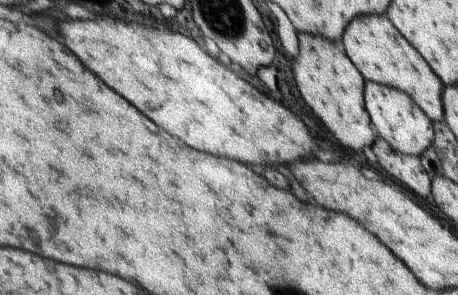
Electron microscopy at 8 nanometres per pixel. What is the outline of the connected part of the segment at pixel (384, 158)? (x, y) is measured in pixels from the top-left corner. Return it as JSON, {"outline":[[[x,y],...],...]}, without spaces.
{"outline":[[[378,132],[371,144],[380,168],[384,168],[394,180],[418,196],[428,196],[431,192],[431,177],[424,170],[422,157],[396,152],[390,144],[380,138]]]}

